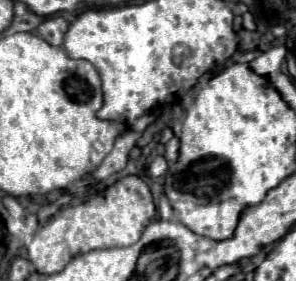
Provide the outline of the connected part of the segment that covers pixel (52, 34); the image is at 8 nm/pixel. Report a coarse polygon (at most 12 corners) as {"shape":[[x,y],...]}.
{"shape":[[51,17],[39,25],[39,35],[51,45],[63,45],[69,23]]}

